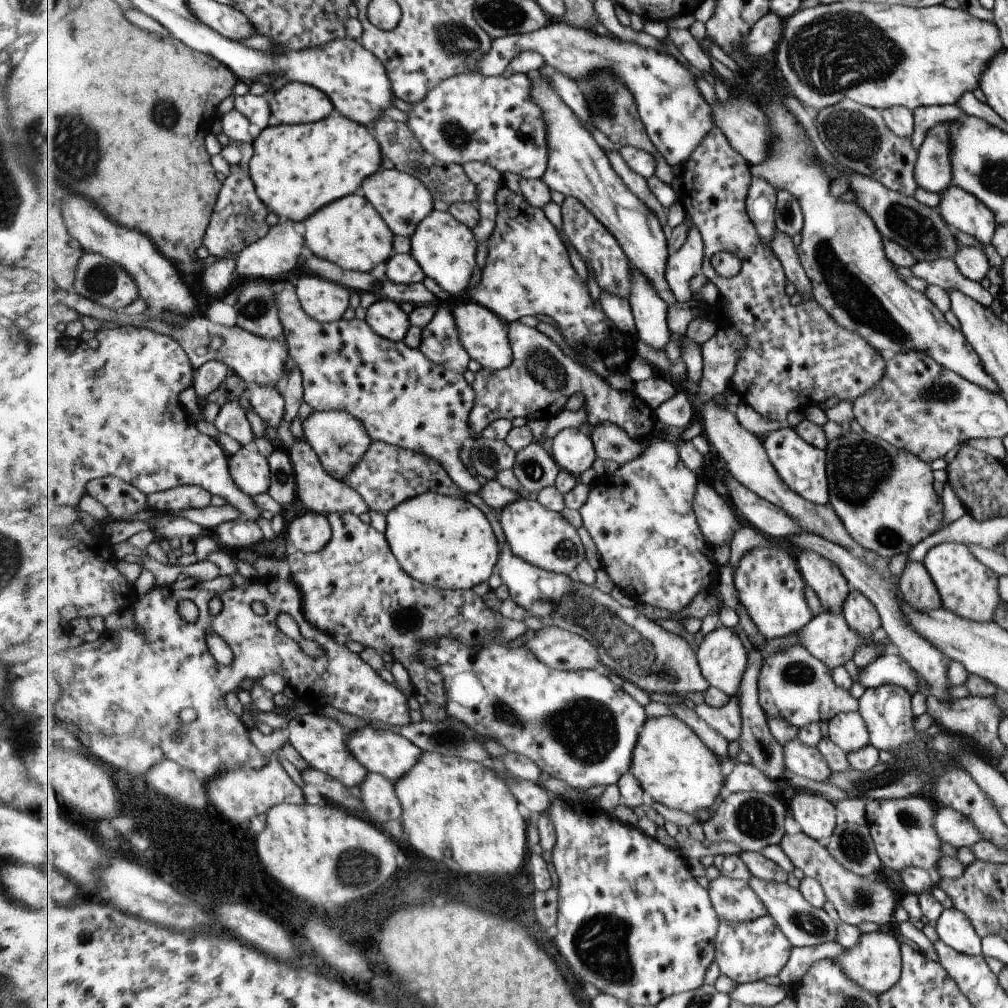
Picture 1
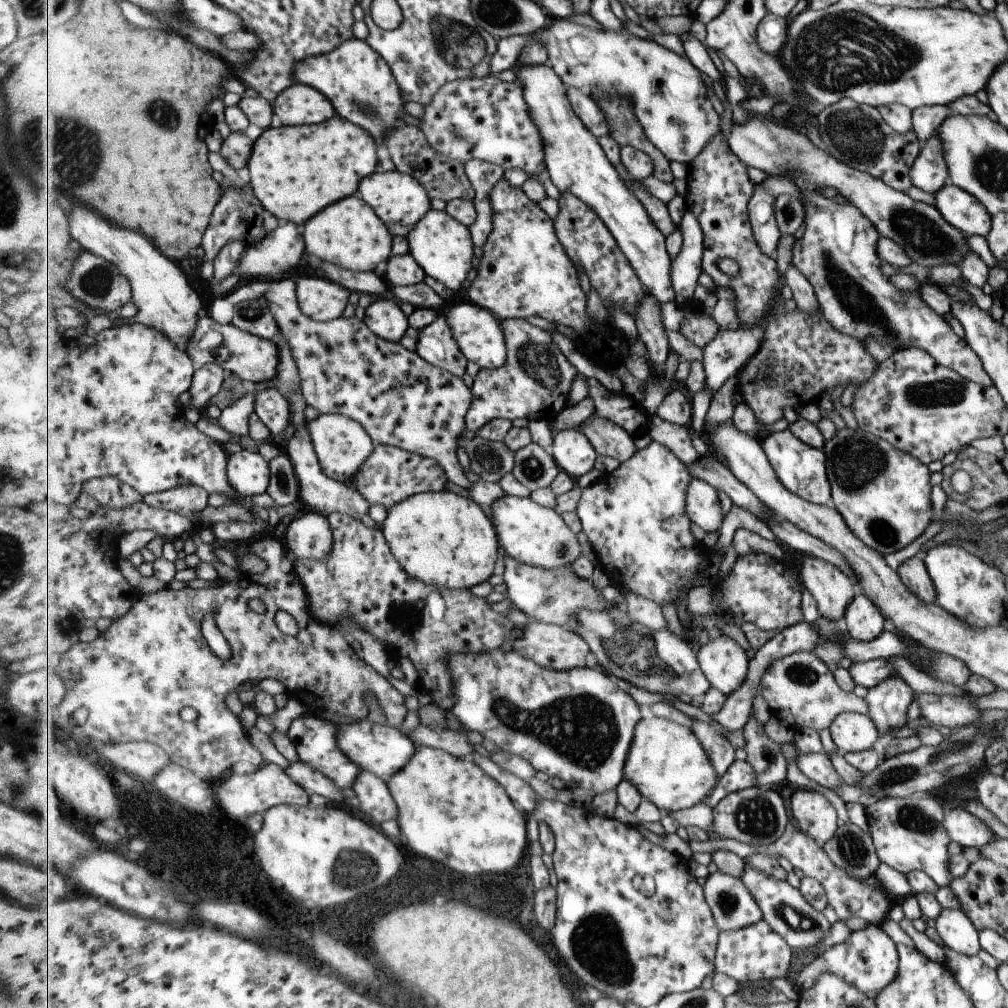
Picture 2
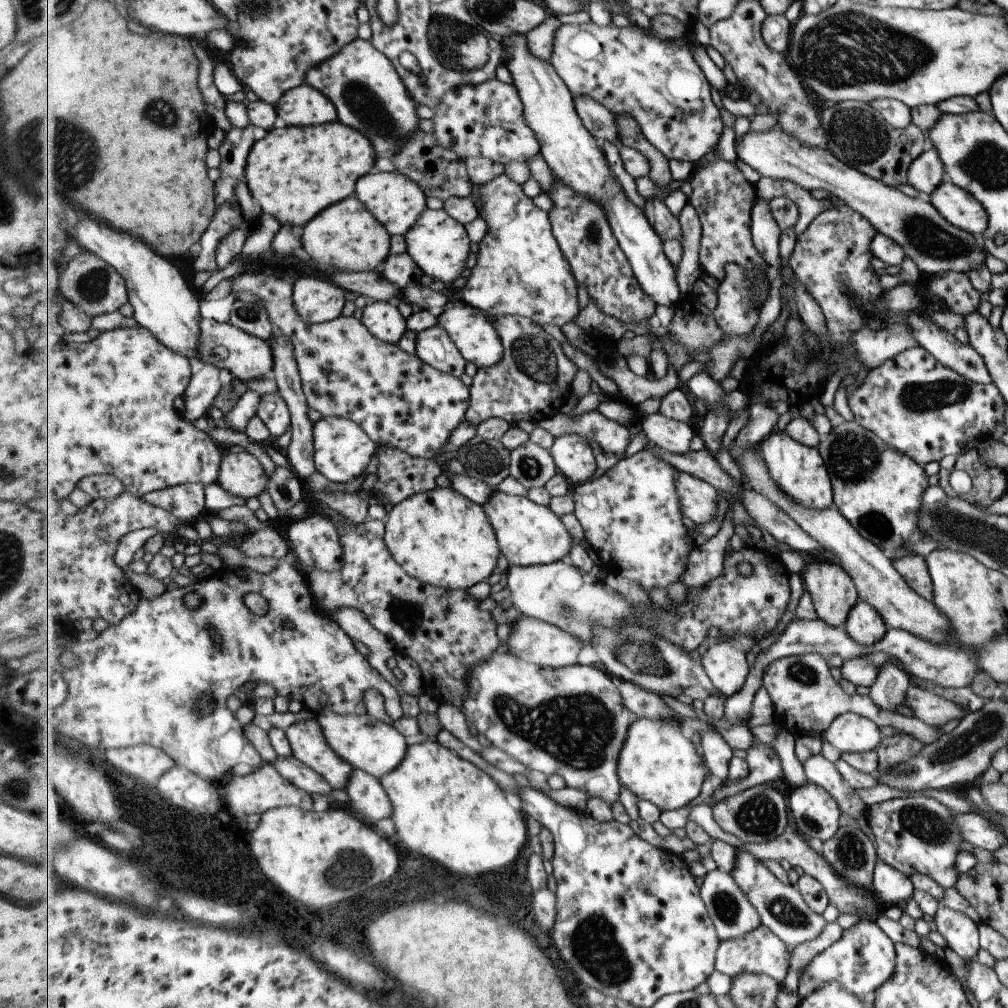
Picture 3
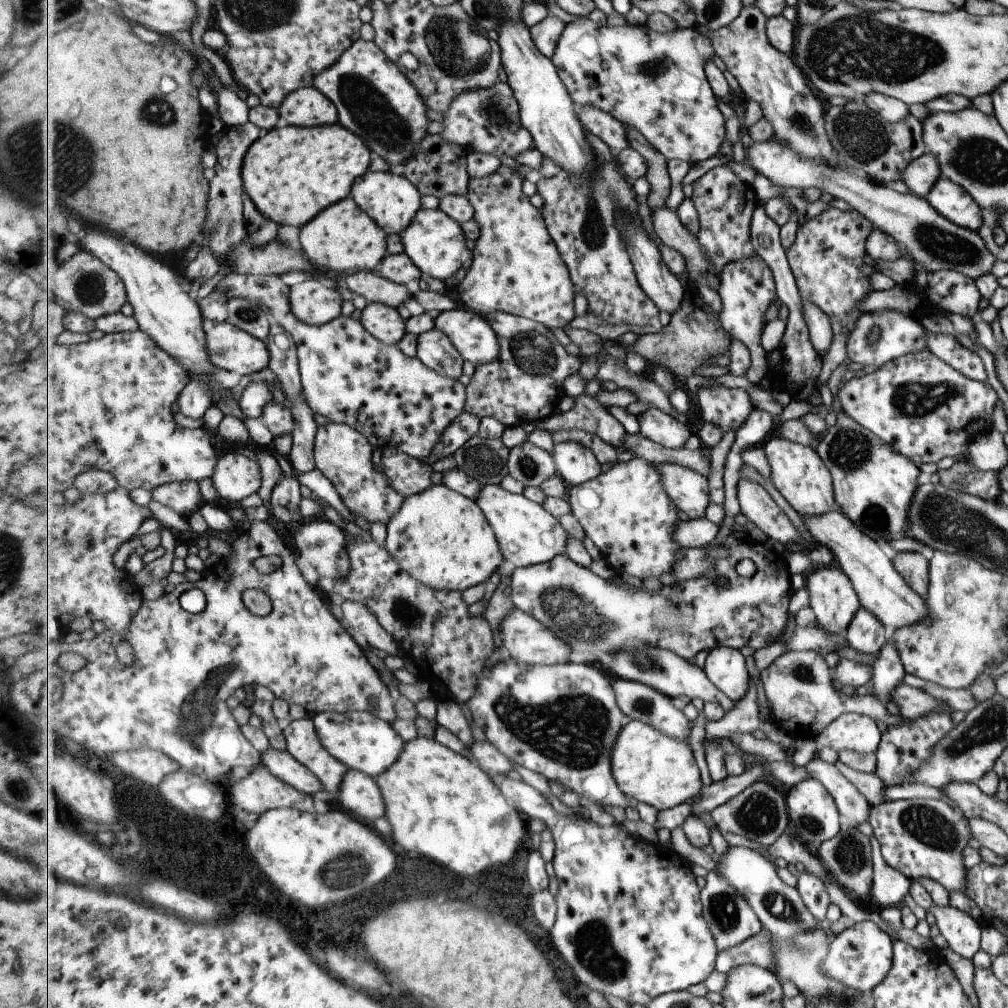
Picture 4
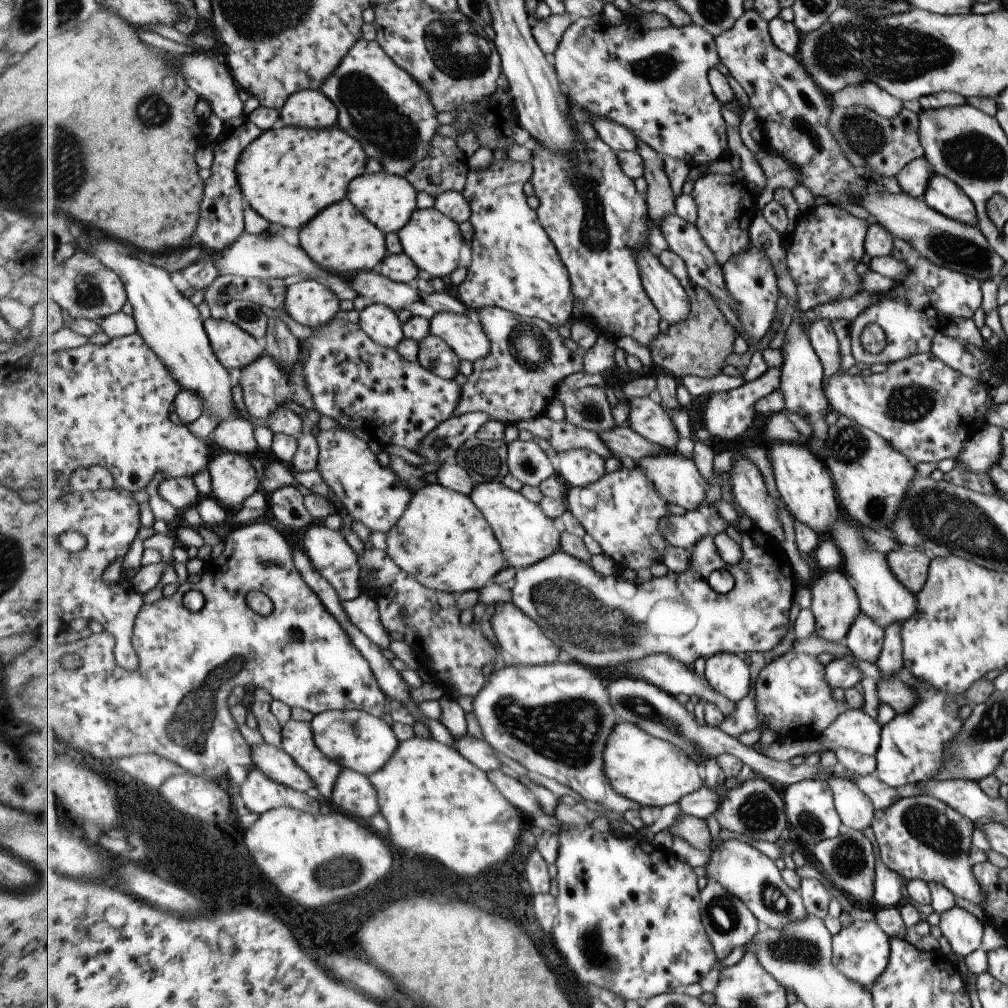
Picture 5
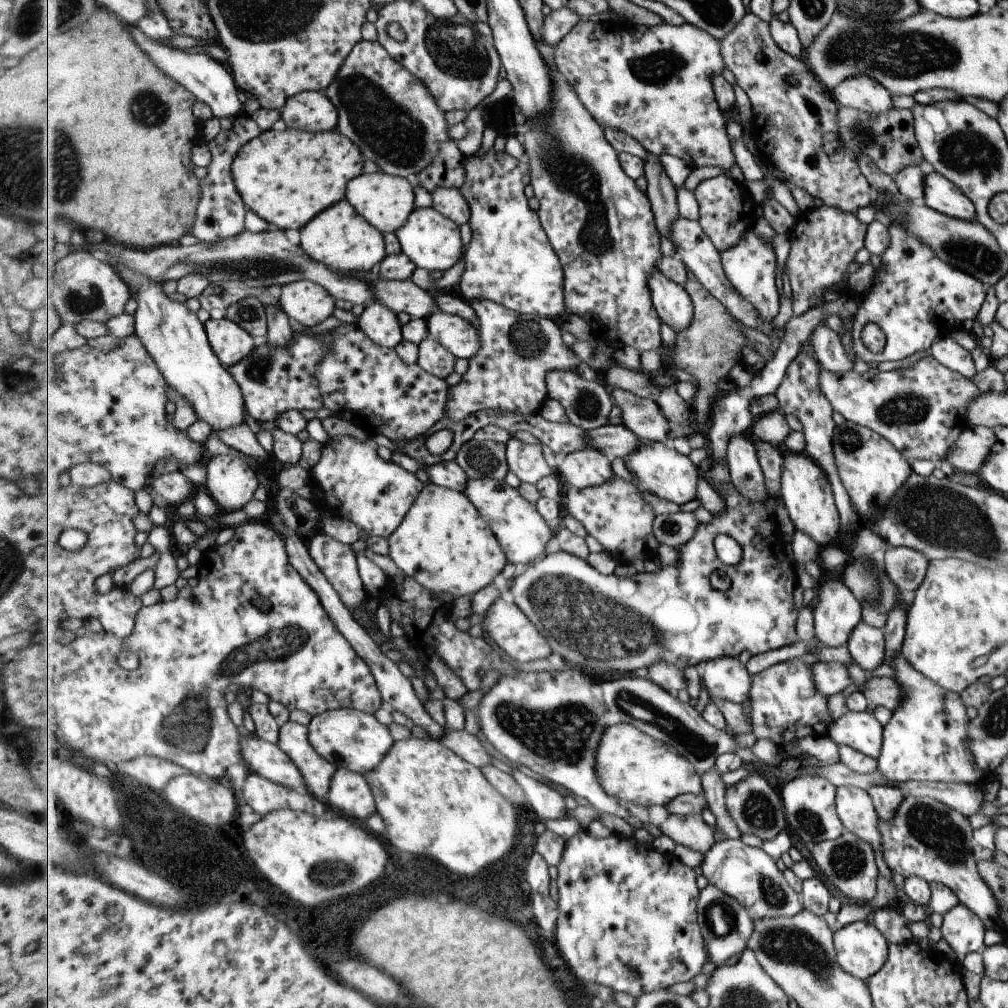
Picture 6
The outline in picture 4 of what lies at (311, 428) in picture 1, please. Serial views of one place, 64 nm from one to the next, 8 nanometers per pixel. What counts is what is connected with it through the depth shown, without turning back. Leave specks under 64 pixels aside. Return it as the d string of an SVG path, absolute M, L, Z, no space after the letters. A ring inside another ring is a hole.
M329 422L316 434L316 468L333 484L338 498L357 517L373 523L388 524L401 510L406 496L390 481L388 474L373 465L373 446L367 437L352 426Z

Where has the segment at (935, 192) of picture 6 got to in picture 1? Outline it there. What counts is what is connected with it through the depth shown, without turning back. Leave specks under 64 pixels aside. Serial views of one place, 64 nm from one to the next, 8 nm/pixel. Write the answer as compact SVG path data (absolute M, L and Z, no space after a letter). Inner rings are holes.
M951 184L940 192L938 207L939 215L946 224L983 244L989 266L1002 266L1002 258L990 243L996 227L994 216L980 200Z

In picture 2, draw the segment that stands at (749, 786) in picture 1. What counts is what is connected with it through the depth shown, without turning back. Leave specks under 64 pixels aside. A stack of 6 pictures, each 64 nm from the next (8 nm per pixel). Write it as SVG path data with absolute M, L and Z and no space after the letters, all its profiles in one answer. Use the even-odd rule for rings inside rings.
M736 760L723 776L719 776L719 784L715 786L712 794L704 802L715 808L717 803L728 794L755 787L756 782L757 775L751 763L747 760Z

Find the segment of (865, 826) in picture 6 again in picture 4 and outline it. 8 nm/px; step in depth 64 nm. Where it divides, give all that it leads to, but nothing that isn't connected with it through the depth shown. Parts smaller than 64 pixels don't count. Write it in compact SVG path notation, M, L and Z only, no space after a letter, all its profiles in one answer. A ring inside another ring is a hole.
M819 758L806 764L808 778L820 781L832 799L836 801L844 827L855 828L868 820L870 804L833 764L822 762Z

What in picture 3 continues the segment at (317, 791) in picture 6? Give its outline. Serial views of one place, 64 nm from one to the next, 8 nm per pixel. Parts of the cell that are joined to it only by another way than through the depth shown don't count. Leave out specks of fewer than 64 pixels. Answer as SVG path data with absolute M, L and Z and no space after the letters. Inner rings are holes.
M317 718L295 721L285 733L291 754L321 773L335 790L347 788L355 769L332 749Z

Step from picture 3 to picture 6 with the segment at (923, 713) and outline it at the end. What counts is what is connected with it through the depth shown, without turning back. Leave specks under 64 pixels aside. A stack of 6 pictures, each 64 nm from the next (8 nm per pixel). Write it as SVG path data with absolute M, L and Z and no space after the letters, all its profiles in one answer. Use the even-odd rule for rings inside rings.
M867 675L865 683L859 686L858 690L871 706L883 707L891 711L899 702L899 687L889 676Z

